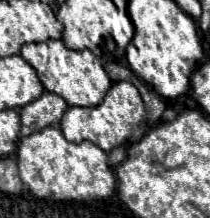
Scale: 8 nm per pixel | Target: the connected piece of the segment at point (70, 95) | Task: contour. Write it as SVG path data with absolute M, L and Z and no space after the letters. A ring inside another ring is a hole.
M48 39L48 41L42 41L42 43L28 43L28 45L22 47L20 55L36 69L42 85L50 93L60 95L68 105L96 107L98 103L102 103L106 91L112 85L112 81L106 75L100 59L92 51L66 49L66 45L60 39Z

